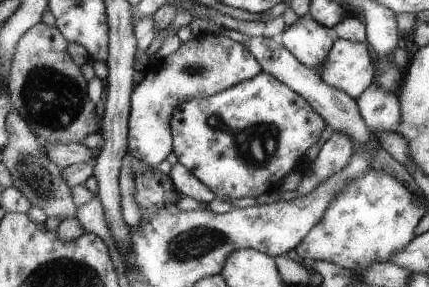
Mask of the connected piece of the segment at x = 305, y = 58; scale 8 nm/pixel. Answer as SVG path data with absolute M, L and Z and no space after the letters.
M311 16L300 17L279 35L279 42L313 71L320 73L326 57L335 41L326 25L321 25Z

